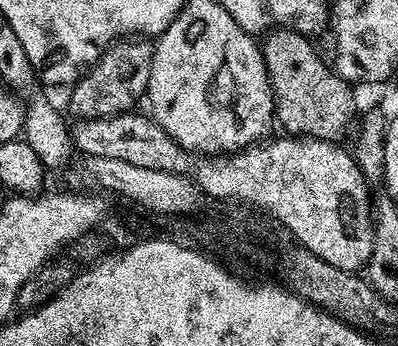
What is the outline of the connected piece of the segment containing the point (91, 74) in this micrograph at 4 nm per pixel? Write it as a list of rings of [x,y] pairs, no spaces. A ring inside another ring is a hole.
[[[119,38],[109,48],[104,48],[102,55],[78,77],[76,83],[69,89],[69,91],[71,90],[70,104],[79,112],[77,115],[82,118],[110,117],[118,116],[121,112],[131,111],[137,105],[134,103],[138,99],[141,101],[146,95],[146,83],[152,66],[153,53],[153,43],[146,38]]]

